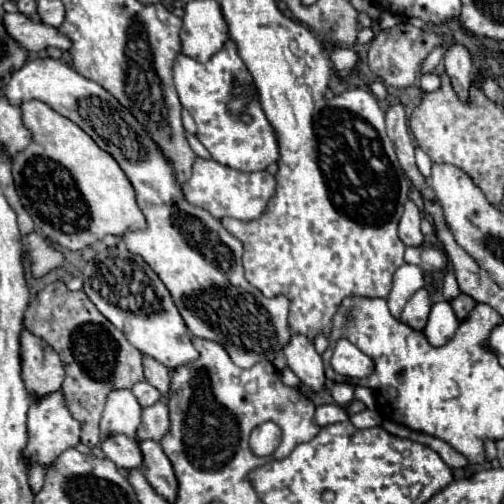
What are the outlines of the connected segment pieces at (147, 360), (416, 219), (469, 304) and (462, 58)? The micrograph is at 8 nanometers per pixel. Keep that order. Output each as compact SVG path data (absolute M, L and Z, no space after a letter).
M142 354L142 366L144 366L144 378L162 392L162 402L168 402L170 370L164 364L158 364L152 356L146 356L146 354Z
M412 200L406 202L404 214L398 224L398 236L406 246L422 246L424 234L420 232L420 212Z
M460 294L460 296L456 296L454 300L450 300L450 306L454 308L456 318L458 318L458 320L464 320L464 318L470 314L470 310L476 306L476 302L474 302L470 296Z
M454 44L444 56L444 64L446 64L446 74L452 80L452 88L456 96L462 102L468 102L468 88L472 84L472 75L475 71L472 57L466 57L464 46Z

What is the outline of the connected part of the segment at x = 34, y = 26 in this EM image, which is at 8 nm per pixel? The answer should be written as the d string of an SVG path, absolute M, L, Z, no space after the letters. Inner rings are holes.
M20 12L6 14L4 24L6 24L6 32L10 32L10 36L24 50L38 52L38 50L44 50L48 46L54 46L60 50L70 48L70 40L64 34L60 34L56 28L46 26L42 22L32 22L30 18L26 18Z

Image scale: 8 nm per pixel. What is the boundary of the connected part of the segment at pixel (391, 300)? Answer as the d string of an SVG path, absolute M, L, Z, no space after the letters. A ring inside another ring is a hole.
M402 264L396 272L394 272L394 280L392 280L392 288L390 288L390 296L388 296L388 308L390 314L394 318L400 318L404 304L410 300L410 296L424 288L424 274L420 270L420 266L414 264Z

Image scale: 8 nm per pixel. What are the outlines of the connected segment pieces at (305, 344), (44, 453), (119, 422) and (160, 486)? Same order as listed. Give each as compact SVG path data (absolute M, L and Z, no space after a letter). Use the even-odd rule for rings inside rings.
M292 334L290 342L282 350L288 368L314 392L324 388L324 366L320 354L314 350L312 340L302 334Z
M52 392L42 400L34 400L28 410L28 446L26 446L26 460L38 460L42 466L50 466L60 452L76 446L80 442L80 424L72 418L70 410L66 408L62 392Z
M122 388L122 390L110 392L106 398L102 420L100 420L102 436L116 432L116 434L126 434L134 438L136 428L140 424L140 412L142 408L130 390Z
M142 440L138 442L138 448L142 452L142 470L144 470L146 480L152 484L152 488L160 496L164 496L168 502L174 502L178 482L176 482L170 460L162 452L162 446L154 440Z

